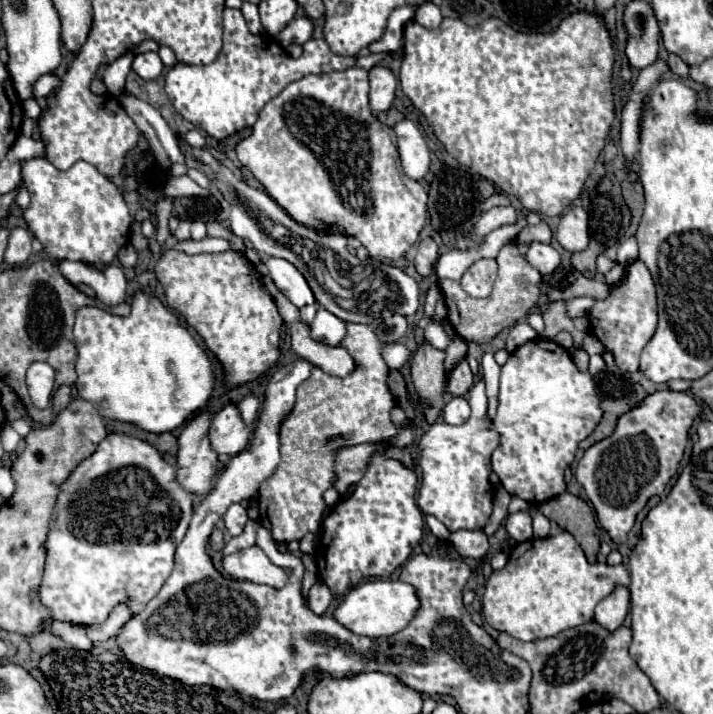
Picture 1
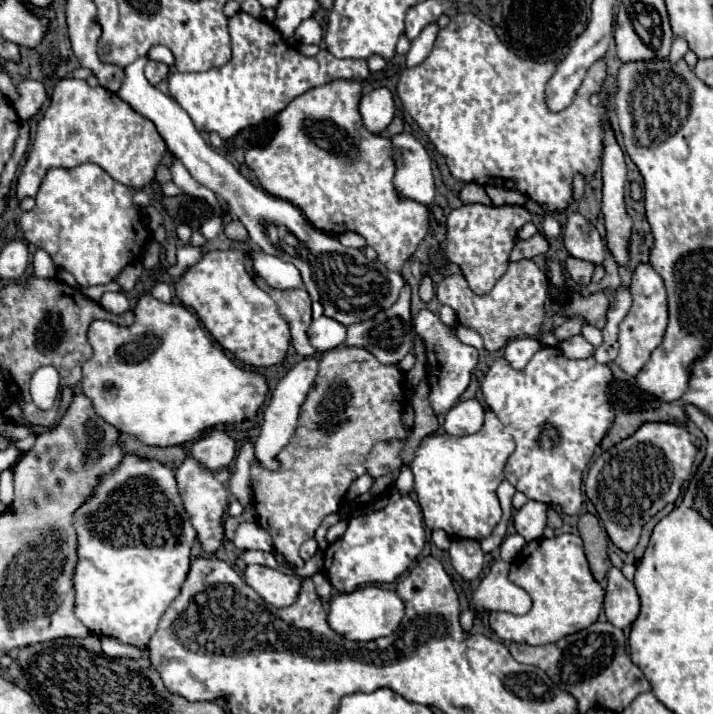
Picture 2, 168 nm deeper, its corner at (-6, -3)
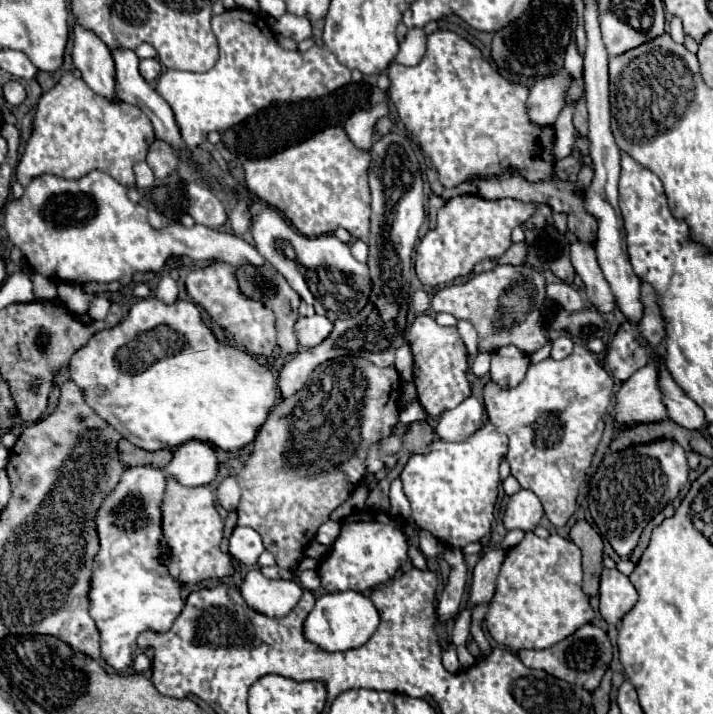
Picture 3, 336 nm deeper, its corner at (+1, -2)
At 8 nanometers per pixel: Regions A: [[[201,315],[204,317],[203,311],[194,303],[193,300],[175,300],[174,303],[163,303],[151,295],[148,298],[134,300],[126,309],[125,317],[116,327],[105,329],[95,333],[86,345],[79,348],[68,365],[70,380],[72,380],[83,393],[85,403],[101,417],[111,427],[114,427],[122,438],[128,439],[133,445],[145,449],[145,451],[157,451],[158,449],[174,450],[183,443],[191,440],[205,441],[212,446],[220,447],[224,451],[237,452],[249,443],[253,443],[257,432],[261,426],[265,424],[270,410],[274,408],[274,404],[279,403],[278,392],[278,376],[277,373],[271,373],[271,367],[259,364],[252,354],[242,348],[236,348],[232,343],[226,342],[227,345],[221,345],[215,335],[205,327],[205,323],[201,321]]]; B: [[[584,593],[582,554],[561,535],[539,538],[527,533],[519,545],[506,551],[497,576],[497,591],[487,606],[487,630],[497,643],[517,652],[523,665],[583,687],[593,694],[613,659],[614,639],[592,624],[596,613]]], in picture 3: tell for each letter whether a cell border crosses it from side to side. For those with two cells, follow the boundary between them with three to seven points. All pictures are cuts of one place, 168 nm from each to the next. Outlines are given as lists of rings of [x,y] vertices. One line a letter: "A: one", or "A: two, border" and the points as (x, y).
A: one
B: two, border (591, 623), (582, 624), (573, 632), (546, 648), (520, 649), (517, 652)

